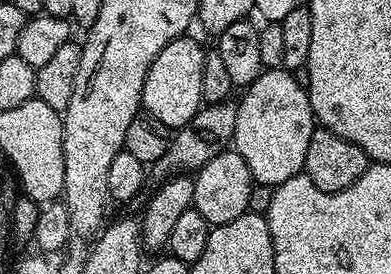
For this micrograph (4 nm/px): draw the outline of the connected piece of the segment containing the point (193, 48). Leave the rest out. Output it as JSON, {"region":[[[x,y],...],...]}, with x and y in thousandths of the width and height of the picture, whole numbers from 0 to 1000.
{"region":[[[460,135],[432,150],[412,193],[381,237],[381,266],[366,314],[363,401],[402,427],[412,456],[455,471],[486,442],[522,387],[514,354],[514,266],[524,266],[524,172],[491,135]]]}

